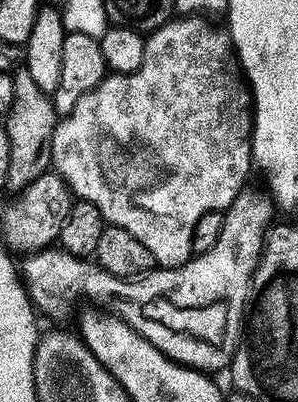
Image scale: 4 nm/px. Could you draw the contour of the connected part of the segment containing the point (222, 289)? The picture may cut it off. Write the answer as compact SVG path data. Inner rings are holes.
M246 190L238 194L232 208L224 213L223 230L211 250L194 255L182 268L154 267L153 271L135 280L118 280L107 274L88 259L62 252L60 247L50 246L43 252L35 252L20 261L19 271L29 300L42 317L50 316L53 320L65 320L76 300L86 296L90 305L101 310L112 310L120 316L127 326L131 326L144 340L149 340L169 359L184 364L186 368L195 368L198 372L214 374L228 369L233 362L233 351L241 341L241 326L245 323L245 303L249 297L249 283L253 272L261 260L265 247L265 233L274 223L275 205L268 191L252 192Z

